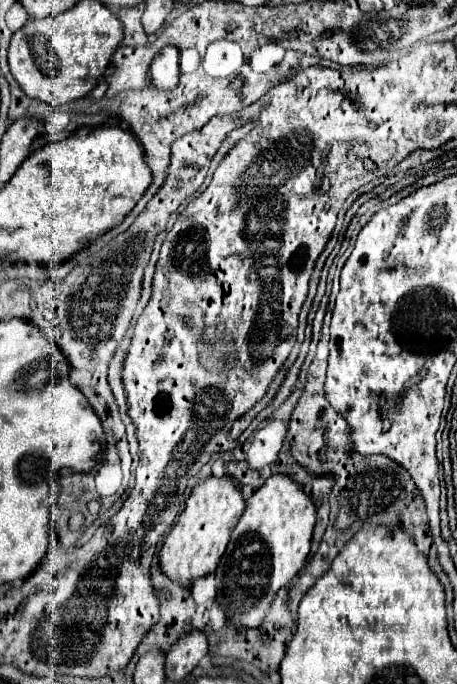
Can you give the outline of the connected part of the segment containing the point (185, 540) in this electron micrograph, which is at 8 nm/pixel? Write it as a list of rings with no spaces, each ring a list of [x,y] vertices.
[[[210,476],[200,480],[190,498],[186,500],[184,512],[180,514],[176,526],[168,532],[162,552],[160,552],[160,568],[162,572],[182,584],[188,586],[192,584],[196,578],[212,574],[230,542],[230,534],[236,528],[240,516],[246,510],[246,502],[242,498],[240,488],[236,486],[236,482],[230,476]]]

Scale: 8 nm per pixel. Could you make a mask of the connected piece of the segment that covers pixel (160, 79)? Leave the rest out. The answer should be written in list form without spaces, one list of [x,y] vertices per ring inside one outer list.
[[[168,46],[164,48],[150,64],[150,84],[156,90],[174,90],[180,78],[178,66],[178,50]]]

